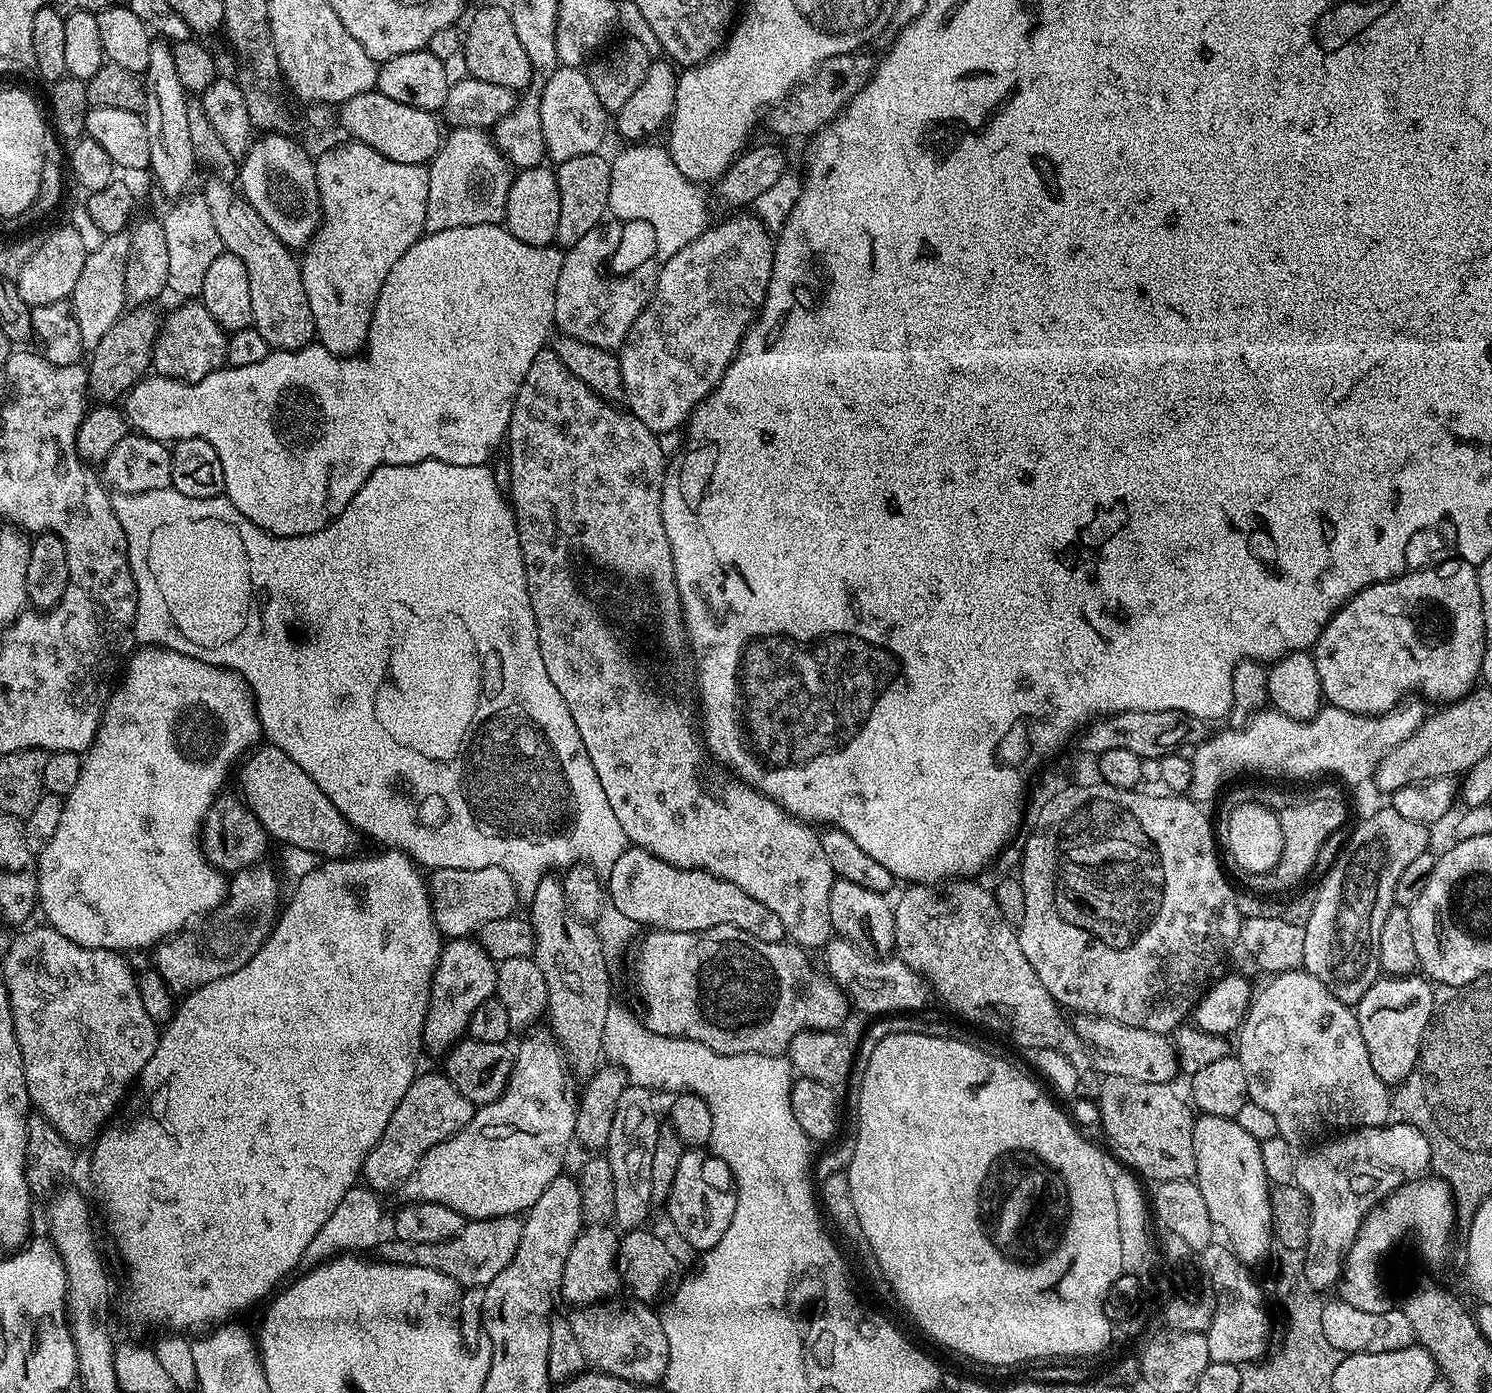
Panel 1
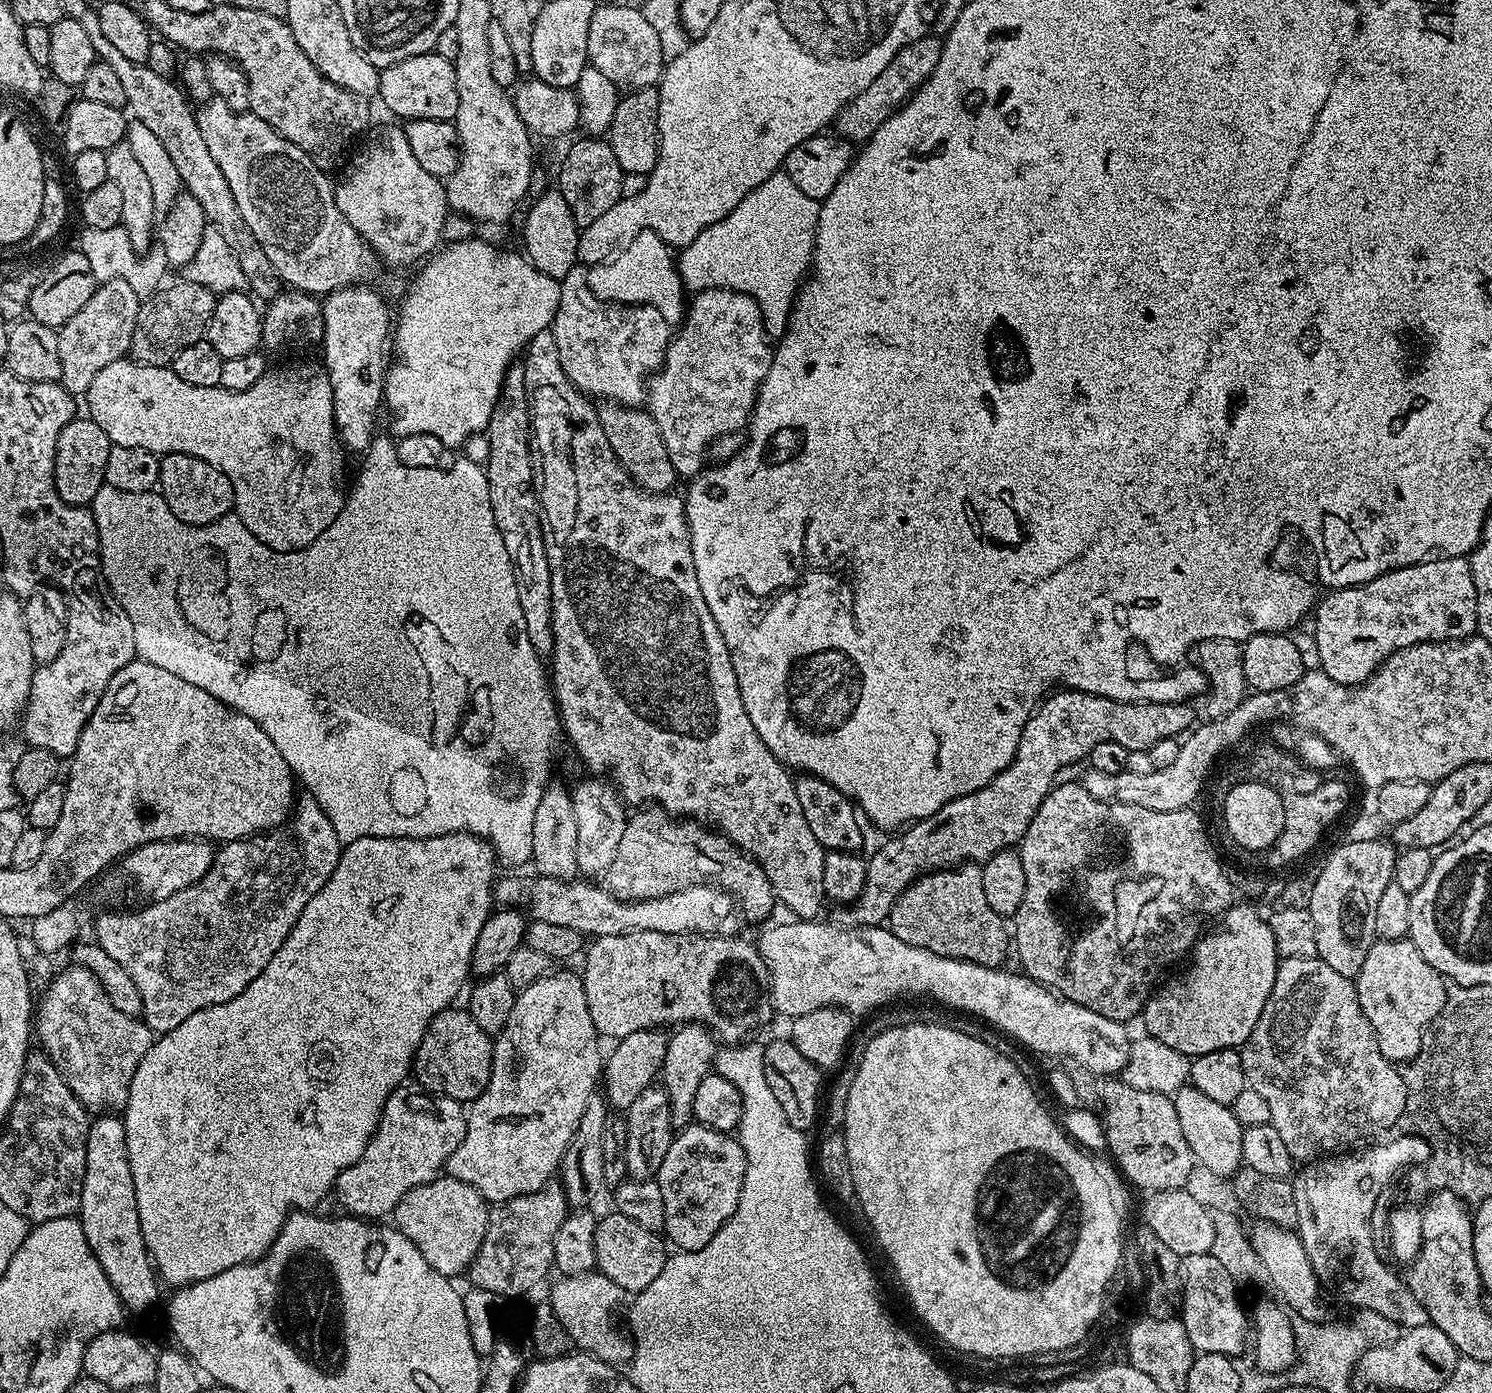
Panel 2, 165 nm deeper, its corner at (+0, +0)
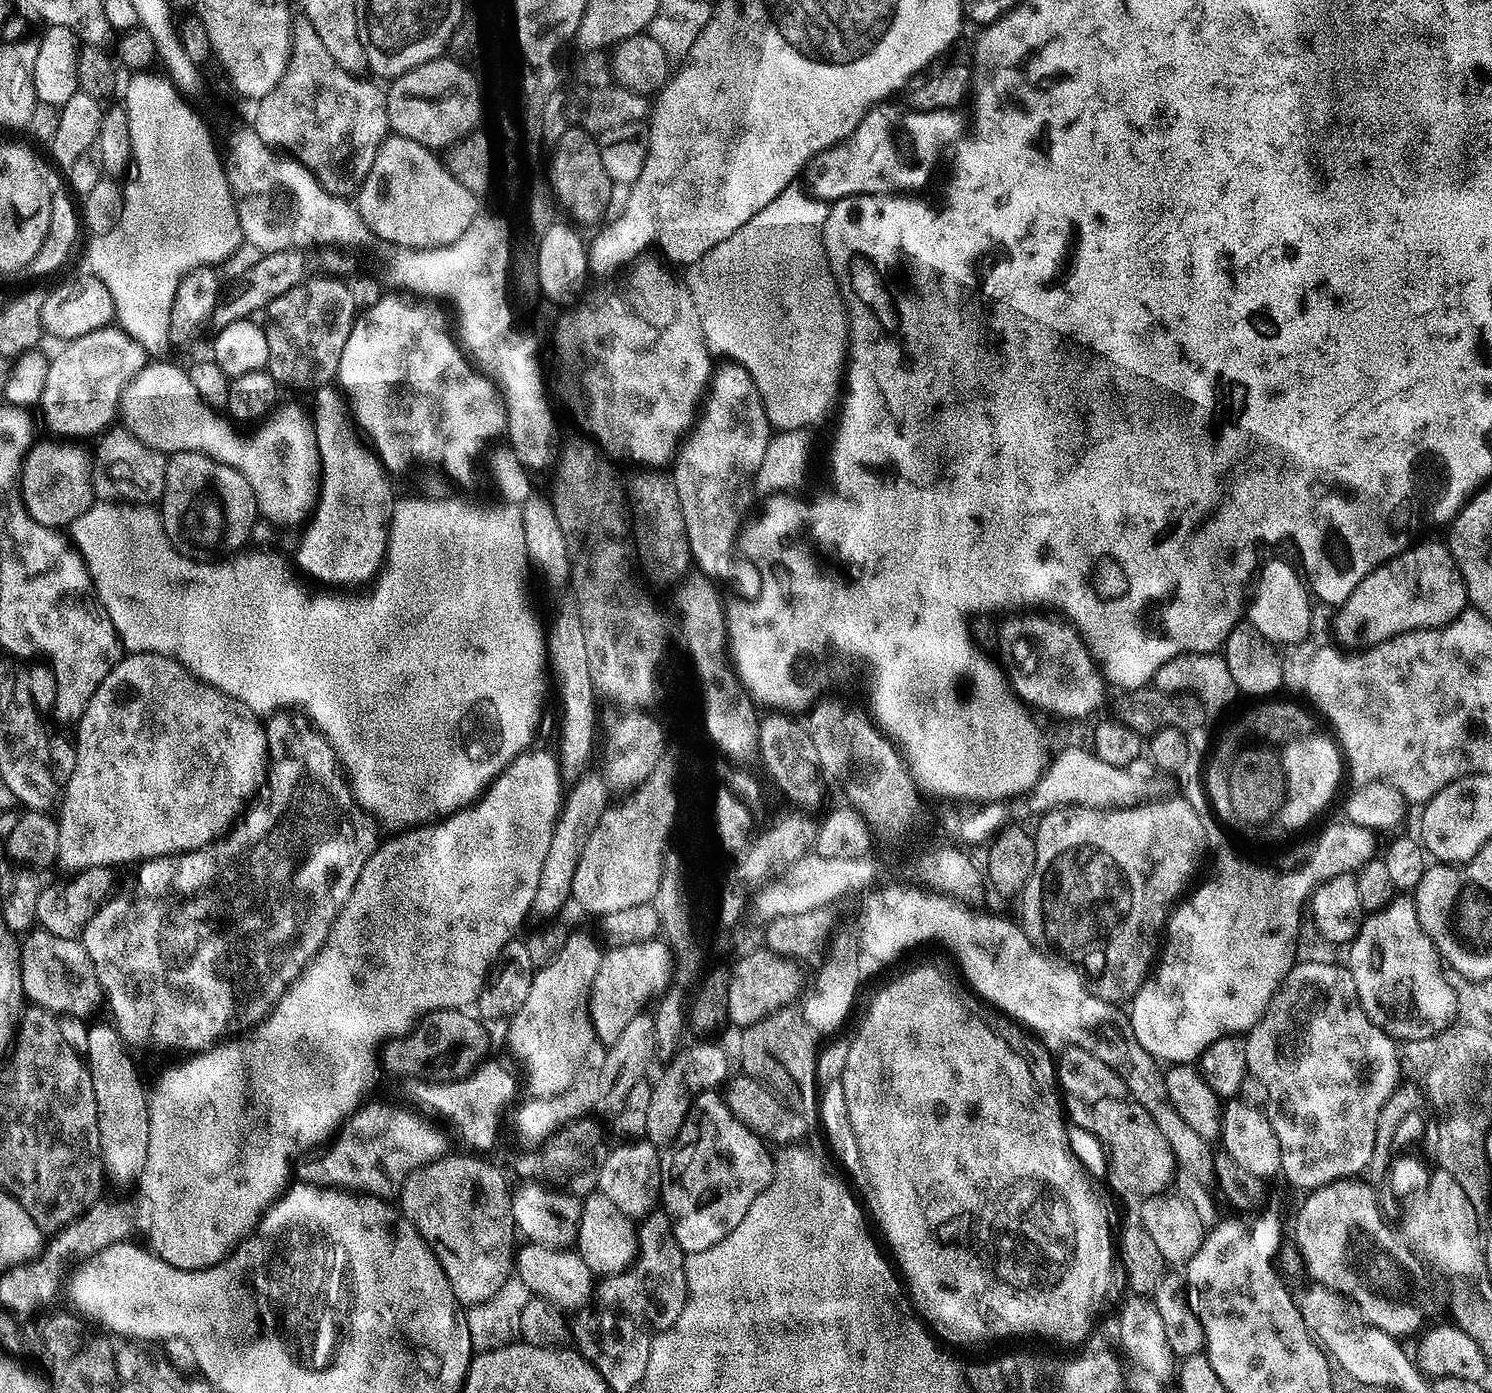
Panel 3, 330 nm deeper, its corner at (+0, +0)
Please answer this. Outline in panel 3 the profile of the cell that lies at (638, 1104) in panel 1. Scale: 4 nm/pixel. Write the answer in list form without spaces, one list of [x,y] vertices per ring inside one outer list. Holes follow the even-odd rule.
[[[696,1044],[689,1052],[683,1052],[671,1057],[665,1063],[668,1065],[661,1070],[660,1077],[651,1081],[649,1102],[645,1106],[646,1124],[643,1133],[650,1144],[671,1145],[694,1097],[705,1090],[719,1089],[729,1079],[728,1056],[718,1045]]]

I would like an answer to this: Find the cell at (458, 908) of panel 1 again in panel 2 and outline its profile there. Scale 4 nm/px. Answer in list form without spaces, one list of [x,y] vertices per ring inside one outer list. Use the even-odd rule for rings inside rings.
[[[530,874],[530,876],[501,875],[494,885],[494,900],[497,905],[503,906],[505,909],[524,910],[528,904],[526,912],[532,920],[551,922],[551,924],[557,926],[570,926],[570,930],[578,930],[588,938],[617,936],[618,934],[645,932],[646,930],[654,930],[662,934],[688,934],[689,932],[716,934],[723,929],[720,927],[731,918],[732,908],[734,912],[734,901],[730,893],[703,882],[689,883],[682,890],[678,890],[674,894],[666,894],[662,898],[619,900],[610,895],[607,888],[599,883],[585,882],[580,878],[567,881],[555,880],[552,877],[544,877],[537,874]]]

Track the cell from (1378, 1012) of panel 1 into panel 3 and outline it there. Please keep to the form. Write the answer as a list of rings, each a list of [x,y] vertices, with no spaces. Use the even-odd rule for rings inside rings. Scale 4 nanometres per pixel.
[[[1397,895],[1382,910],[1365,915],[1347,952],[1346,967],[1354,978],[1362,1010],[1374,1026],[1381,1028],[1393,1040],[1407,1042],[1430,1038],[1452,1025],[1452,1019],[1456,1017],[1456,992],[1452,989],[1451,979],[1447,975],[1444,977],[1446,968],[1440,952],[1434,942],[1430,942],[1426,930],[1422,930],[1422,922],[1418,922],[1416,901],[1411,895]]]

